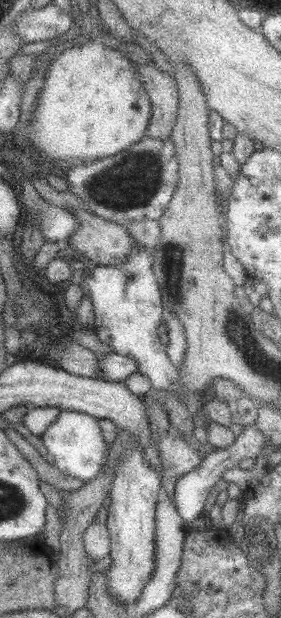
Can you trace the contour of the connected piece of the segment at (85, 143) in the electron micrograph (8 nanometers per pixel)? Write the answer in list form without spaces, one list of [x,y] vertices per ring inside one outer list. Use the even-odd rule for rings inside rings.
[[[87,41],[81,45],[65,49],[48,66],[43,88],[36,98],[27,140],[35,148],[34,156],[45,158],[59,167],[74,162],[96,161],[113,156],[147,136],[147,127],[151,118],[151,101],[144,91],[140,78],[136,75],[134,63],[126,54],[105,47],[97,41]]]

